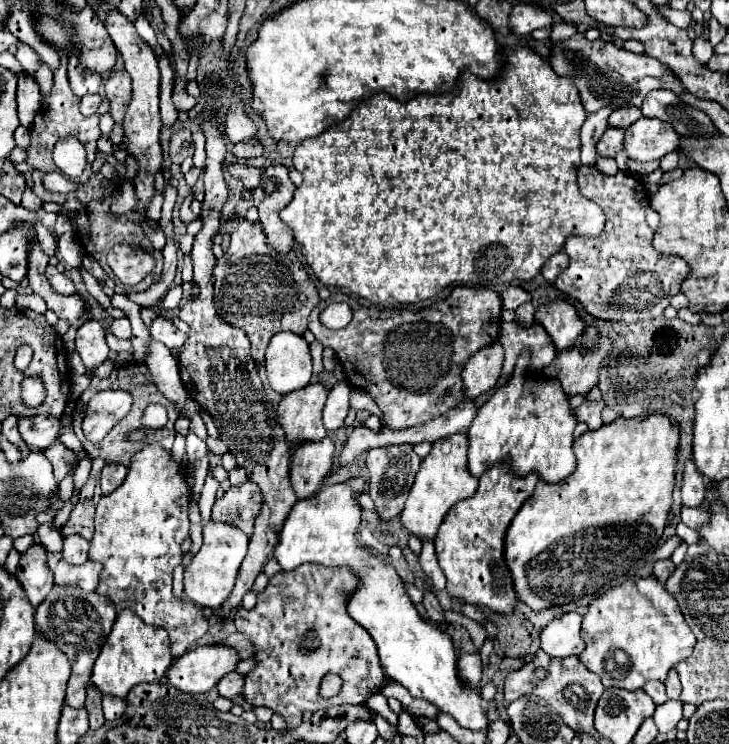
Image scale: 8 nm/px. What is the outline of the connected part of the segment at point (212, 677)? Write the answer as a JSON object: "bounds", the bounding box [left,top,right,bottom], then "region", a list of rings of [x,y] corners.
{"bounds":[163,645,239,693],"region":[[[225,645],[193,647],[171,663],[163,679],[183,693],[205,693],[237,665],[239,657]]]}

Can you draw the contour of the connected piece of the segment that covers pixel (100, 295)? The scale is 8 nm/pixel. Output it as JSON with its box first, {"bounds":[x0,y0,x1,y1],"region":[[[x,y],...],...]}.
{"bounds":[78,267,126,319],"region":[[[84,267],[79,268],[78,271],[83,278],[88,293],[94,299],[96,299],[100,305],[113,316],[113,318],[117,319],[126,316],[123,311],[112,307],[110,303],[110,297],[104,293],[102,287],[99,284],[99,281],[96,280],[95,277],[88,275],[88,272],[84,269]]]}

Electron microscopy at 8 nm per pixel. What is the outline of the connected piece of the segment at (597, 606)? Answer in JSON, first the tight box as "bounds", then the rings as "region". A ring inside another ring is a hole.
{"bounds":[579,575,695,691],"region":[[[655,575],[629,579],[595,597],[583,617],[581,637],[587,643],[585,651],[579,655],[583,665],[597,673],[605,687],[629,691],[641,689],[649,679],[665,681],[669,669],[675,667],[677,661],[687,659],[695,647],[695,635],[687,627],[677,601]],[[623,655],[629,657],[627,671]]]}

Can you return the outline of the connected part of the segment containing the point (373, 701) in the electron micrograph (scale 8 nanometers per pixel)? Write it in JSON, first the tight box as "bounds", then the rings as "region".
{"bounds":[366,692,398,726],"region":[[[380,692],[372,695],[367,701],[366,706],[376,711],[383,718],[387,719],[394,726],[398,723],[398,715],[391,710],[387,698]]]}

